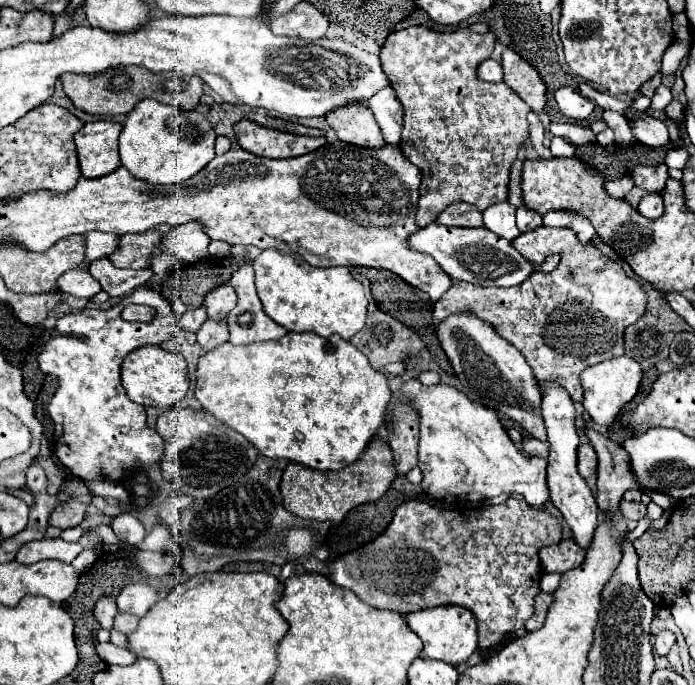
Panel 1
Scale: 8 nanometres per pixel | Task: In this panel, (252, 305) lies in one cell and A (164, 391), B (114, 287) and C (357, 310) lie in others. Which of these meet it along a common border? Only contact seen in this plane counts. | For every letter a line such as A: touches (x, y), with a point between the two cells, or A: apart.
A: apart
B: apart
C: touches (269, 315)

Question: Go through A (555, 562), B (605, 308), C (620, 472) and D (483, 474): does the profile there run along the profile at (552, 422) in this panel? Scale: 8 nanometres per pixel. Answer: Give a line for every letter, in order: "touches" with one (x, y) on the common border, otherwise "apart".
A: touches (578, 544)
B: touches (561, 387)
C: touches (597, 505)
D: touches (547, 479)

